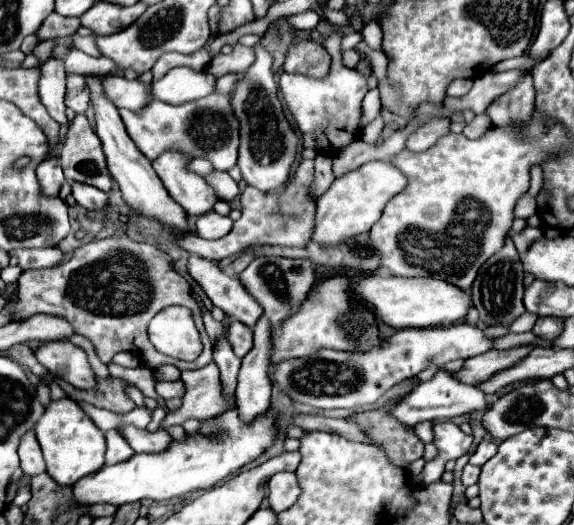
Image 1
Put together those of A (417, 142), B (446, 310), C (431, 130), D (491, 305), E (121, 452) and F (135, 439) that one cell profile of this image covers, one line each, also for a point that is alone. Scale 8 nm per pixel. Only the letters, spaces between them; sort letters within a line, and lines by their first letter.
A C
B
D
E
F

